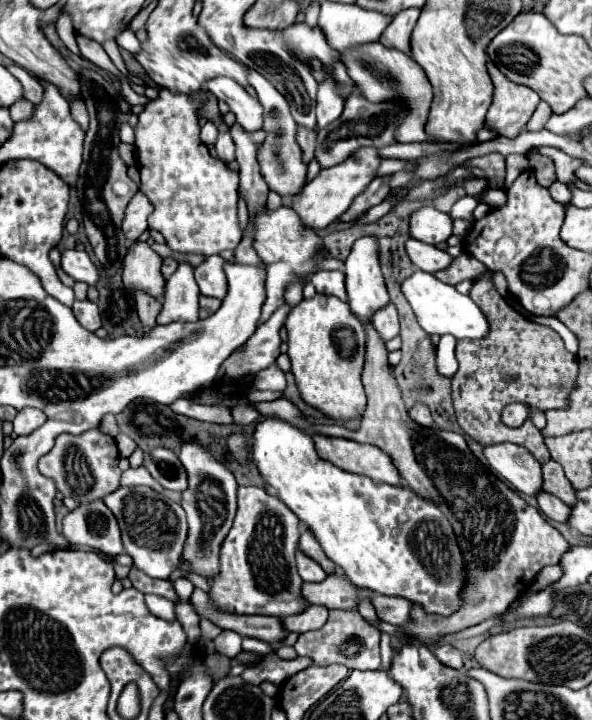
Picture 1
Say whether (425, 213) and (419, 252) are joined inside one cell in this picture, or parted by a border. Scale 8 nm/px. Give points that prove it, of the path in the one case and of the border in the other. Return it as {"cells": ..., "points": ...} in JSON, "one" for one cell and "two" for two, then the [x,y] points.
{"cells":"two","points":[[411,238],[417,239],[417,241],[422,241],[423,243],[428,243],[429,245],[434,245],[437,247],[445,246]]}

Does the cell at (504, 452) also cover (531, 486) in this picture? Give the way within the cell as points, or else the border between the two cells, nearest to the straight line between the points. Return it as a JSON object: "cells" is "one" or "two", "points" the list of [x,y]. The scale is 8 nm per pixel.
{"cells":"one","points":[[522,485]]}

